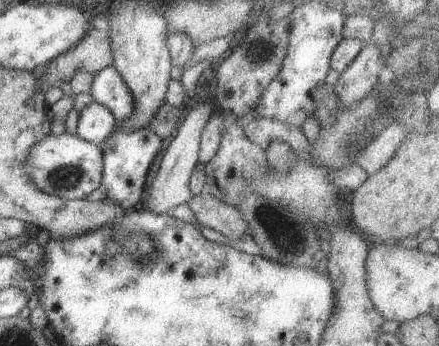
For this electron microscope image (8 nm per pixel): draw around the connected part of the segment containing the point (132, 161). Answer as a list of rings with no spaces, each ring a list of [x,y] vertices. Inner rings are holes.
[[[148,127],[131,131],[114,131],[102,146],[102,188],[107,190],[106,198],[126,211],[138,207],[146,187],[147,176],[150,175],[151,165],[162,149],[162,140]]]

